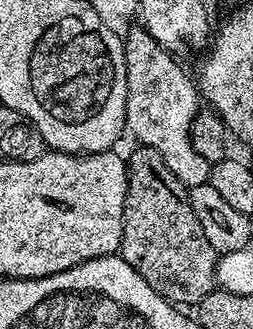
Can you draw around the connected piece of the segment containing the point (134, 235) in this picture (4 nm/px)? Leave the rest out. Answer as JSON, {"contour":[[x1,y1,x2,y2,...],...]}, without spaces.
{"contour":[[139,145,132,151,131,157,129,156,127,198,125,199,125,215,123,216,123,238,119,244,119,253,125,259,125,263,129,263,129,267,133,267,133,271,137,271,137,275,141,275,141,279,145,279,145,283,149,283,149,287,153,287,153,291,157,291,165,300,174,303,176,306,198,306,199,302,205,299,205,295,209,295,217,287,217,271,221,255,215,250,213,243,209,243,209,239,205,239,205,231,201,231,201,223,191,206,191,194,188,186,183,185,181,179,177,179,177,175,173,175,173,171,169,171,169,166,165,163,165,159,161,159,161,151,153,151,153,147]]}

